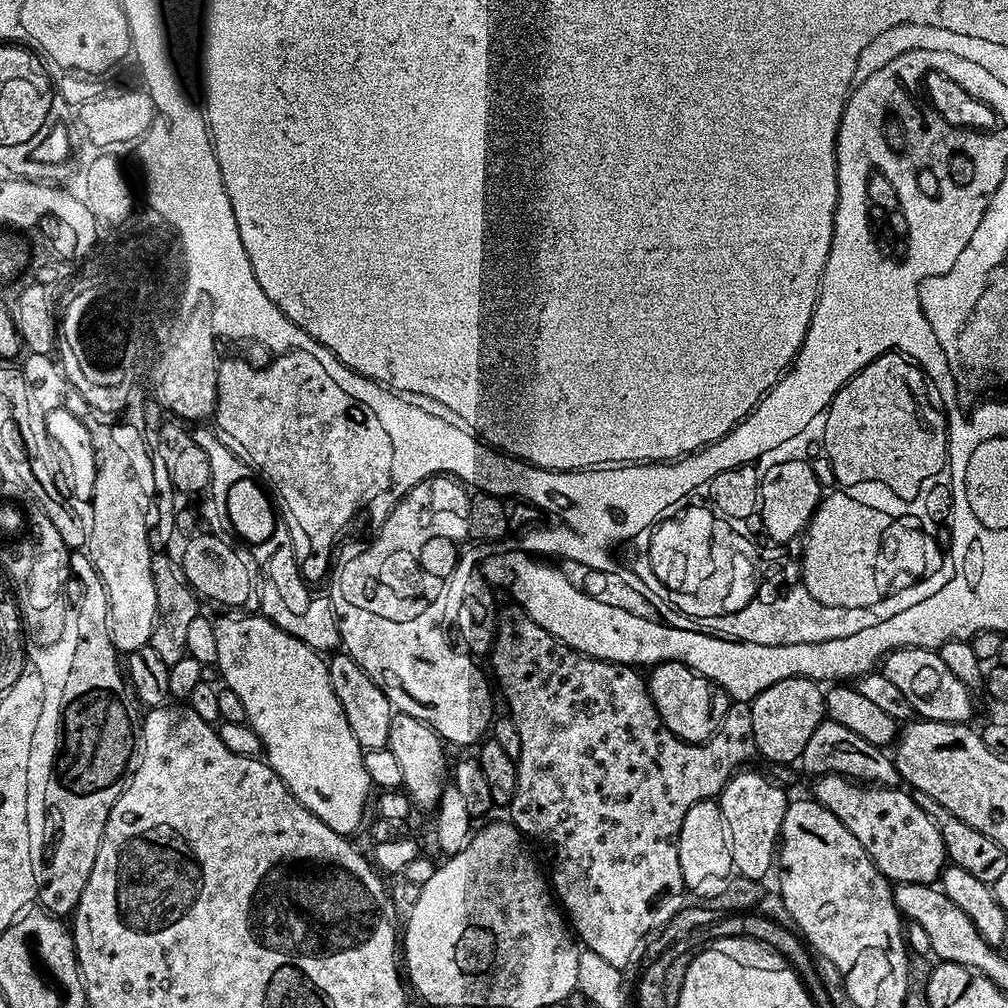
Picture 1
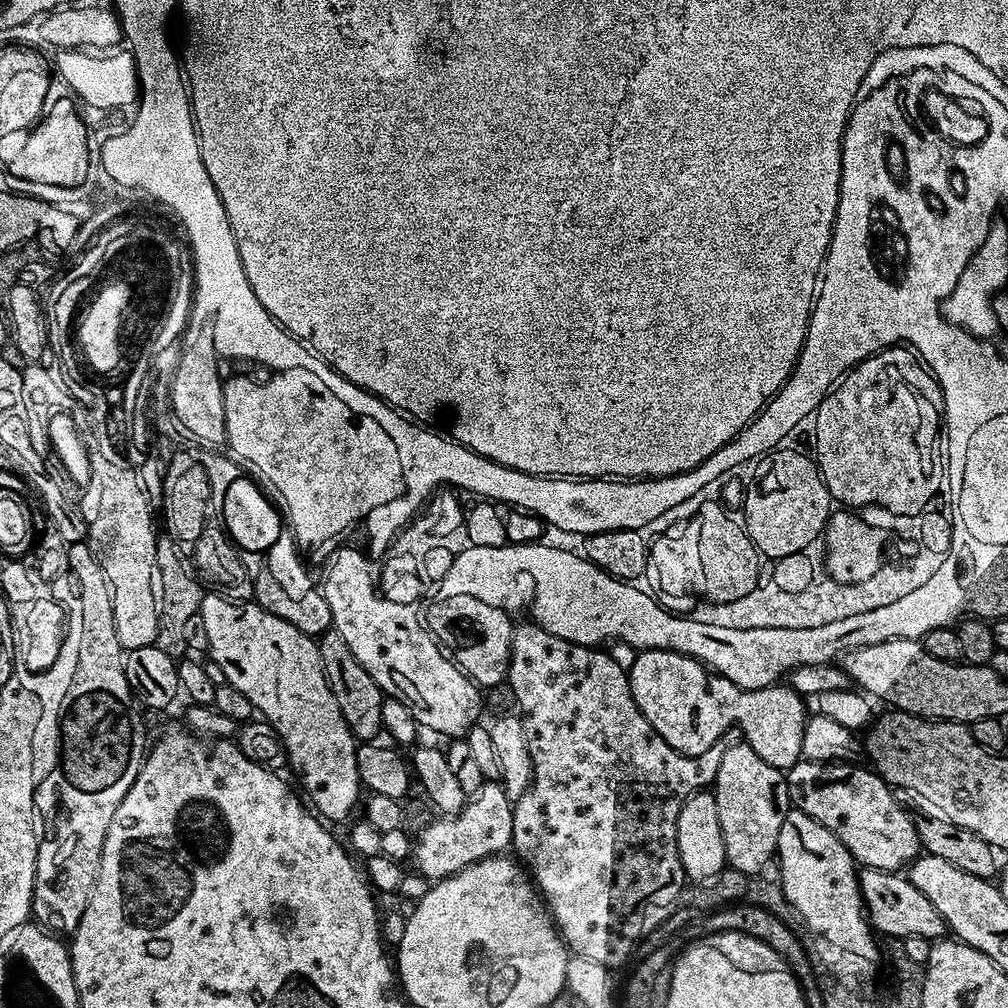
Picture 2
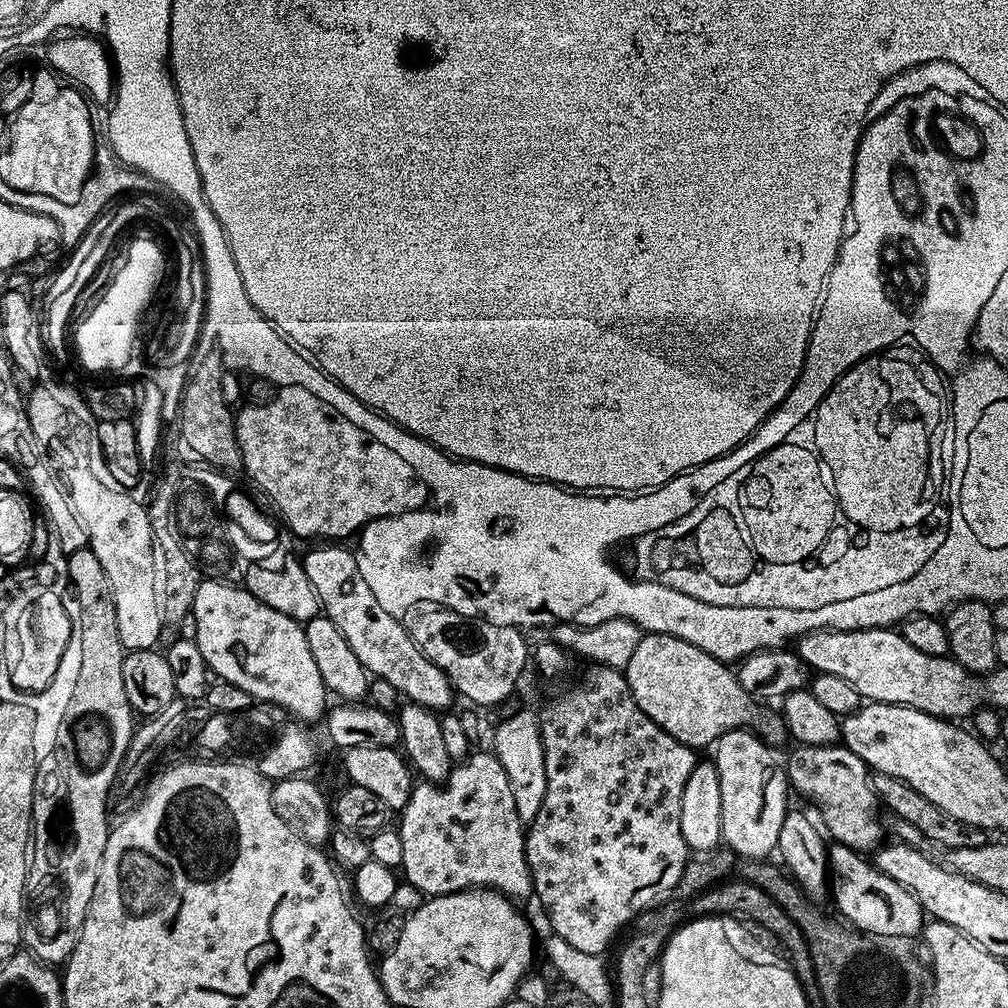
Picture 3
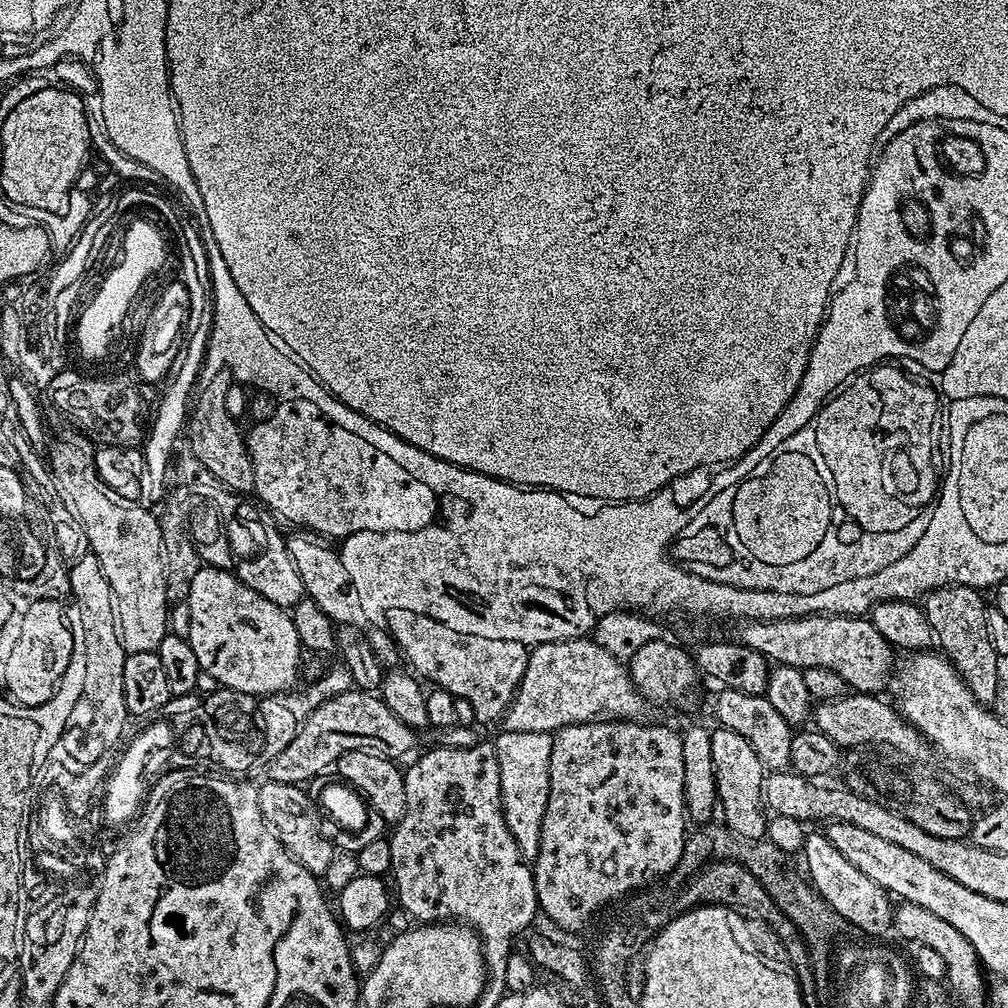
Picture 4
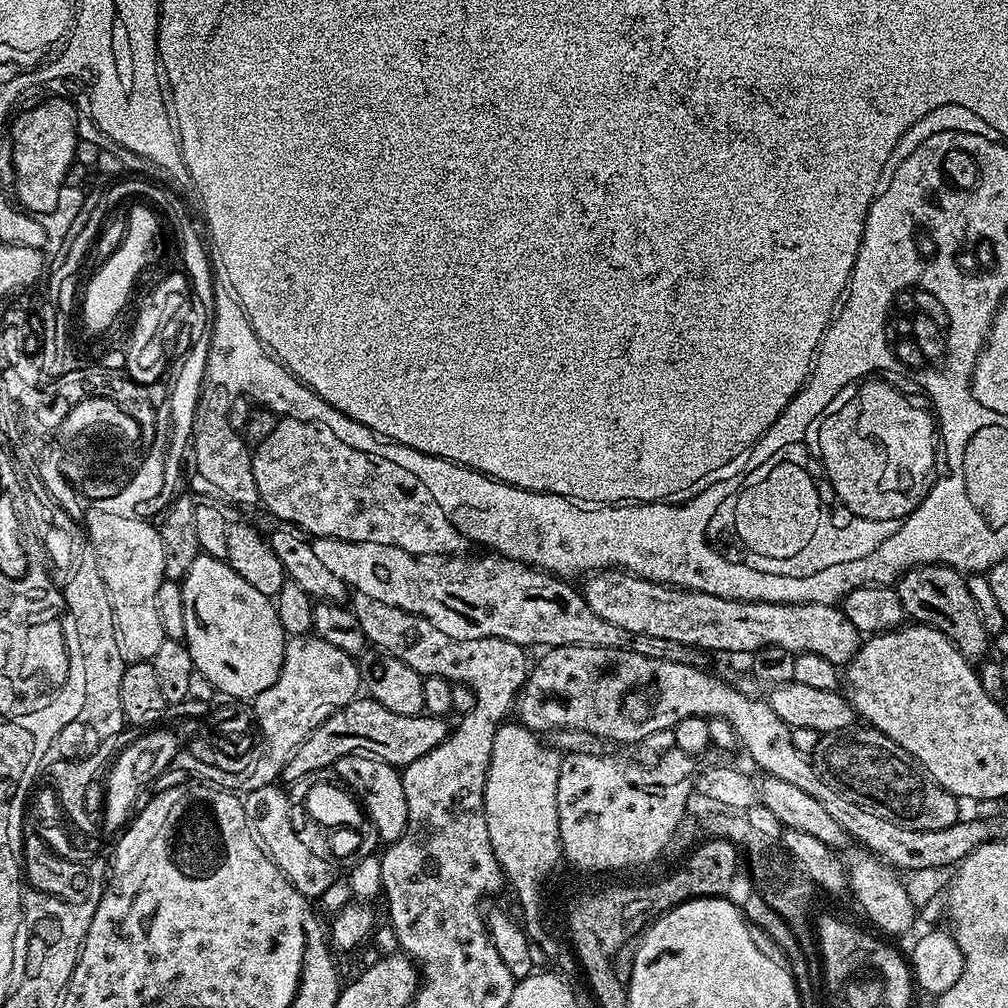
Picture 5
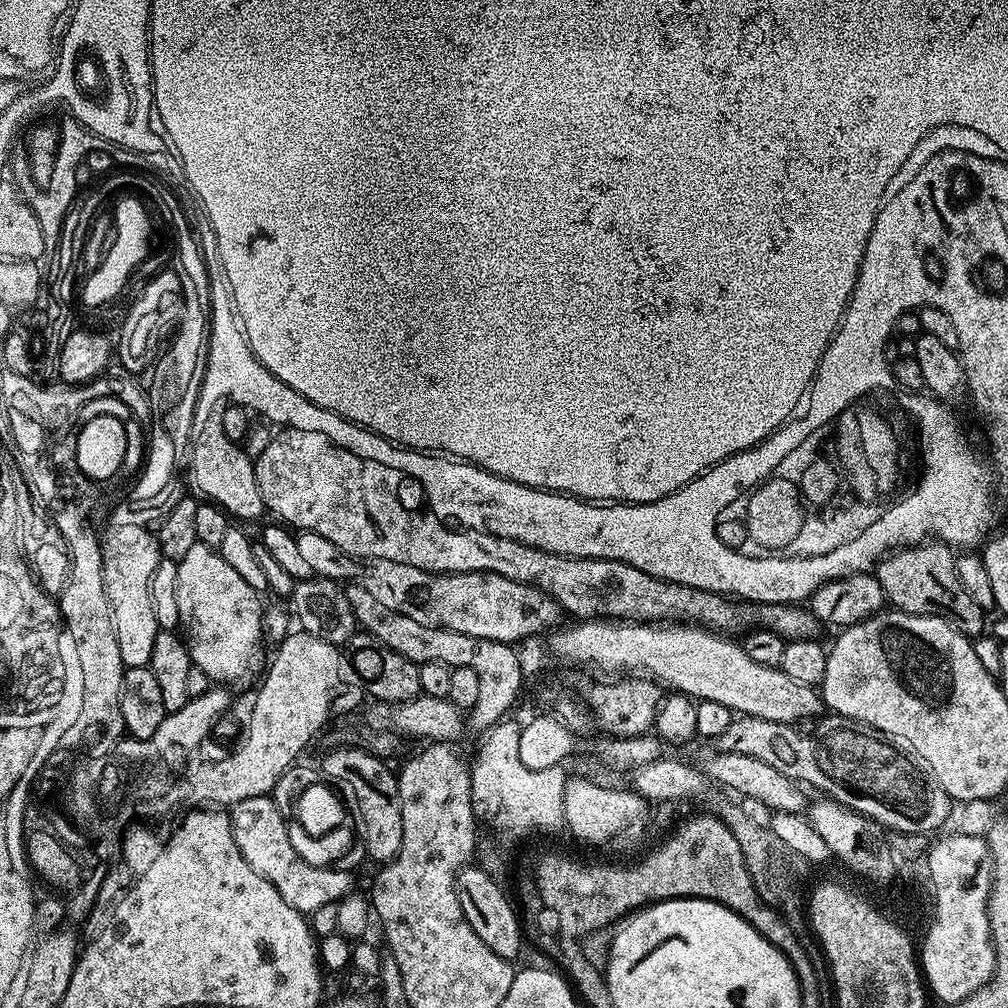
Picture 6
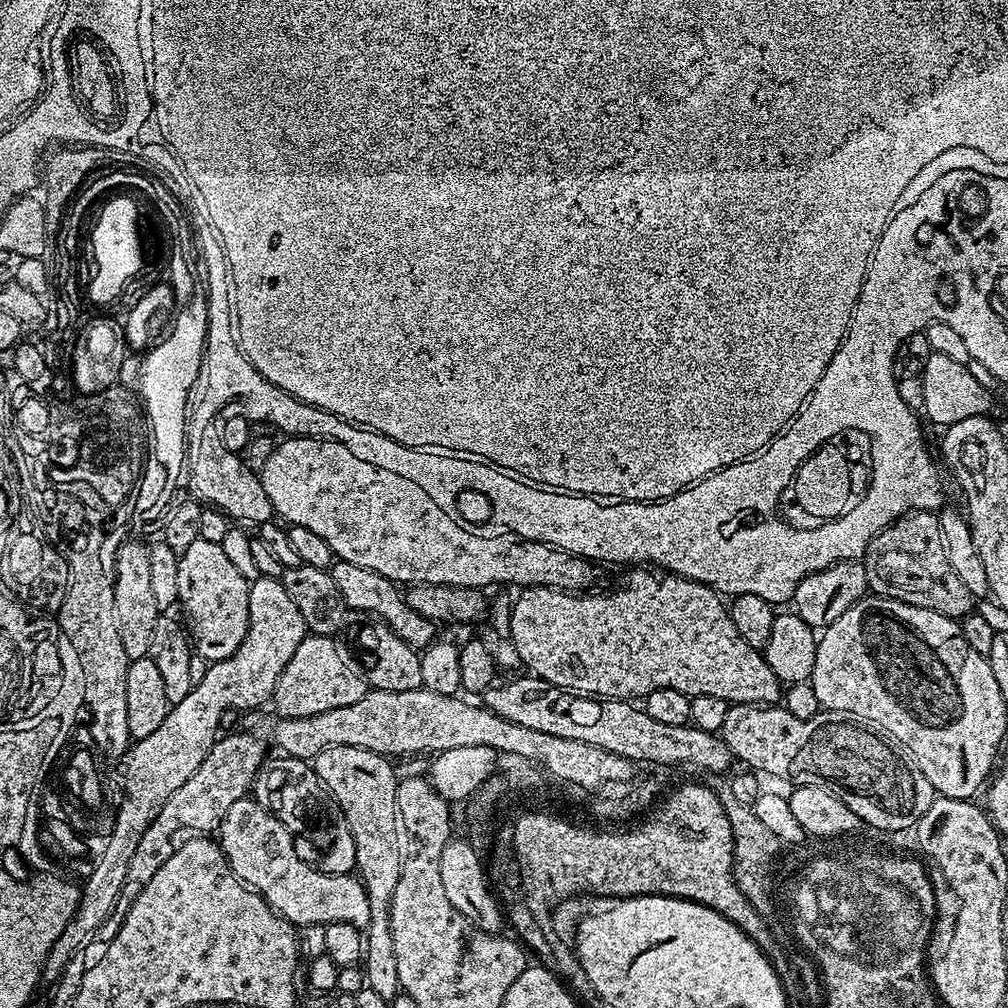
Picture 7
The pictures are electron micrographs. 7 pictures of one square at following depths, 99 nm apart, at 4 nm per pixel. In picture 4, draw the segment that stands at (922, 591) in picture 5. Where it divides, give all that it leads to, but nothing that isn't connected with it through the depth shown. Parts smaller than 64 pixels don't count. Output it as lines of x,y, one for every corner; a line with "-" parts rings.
947,584
944,588
933,588
923,597
922,607
926,614
926,622
930,622
935,643
940,644
939,651
956,667
956,672
966,682
970,694
978,703
991,706
994,694
1000,689
1000,664
1002,657
990,642
990,634
986,634
986,600
977,589
961,584

